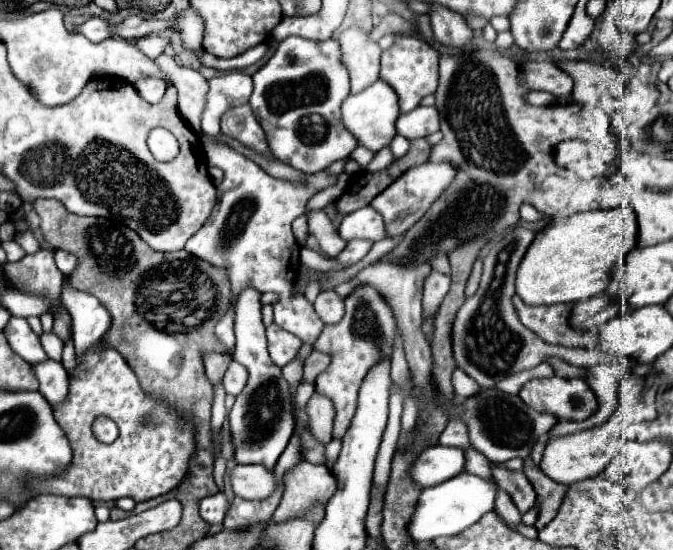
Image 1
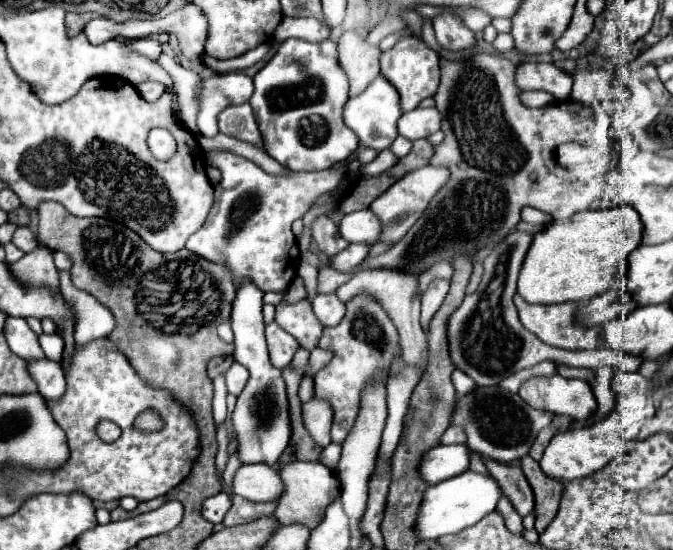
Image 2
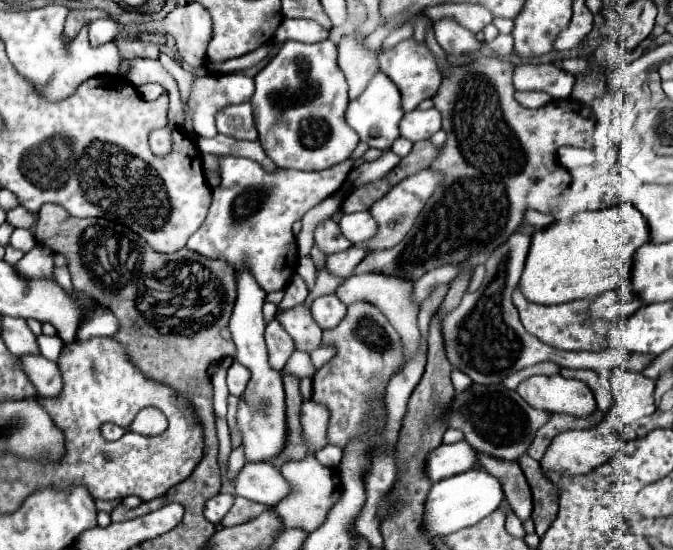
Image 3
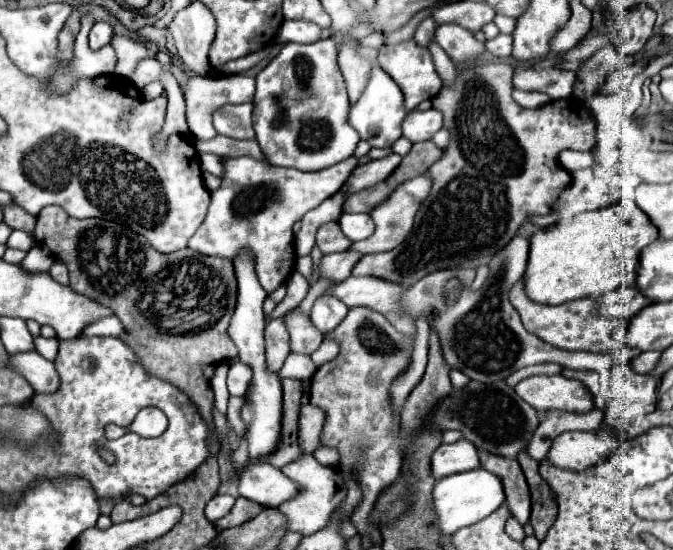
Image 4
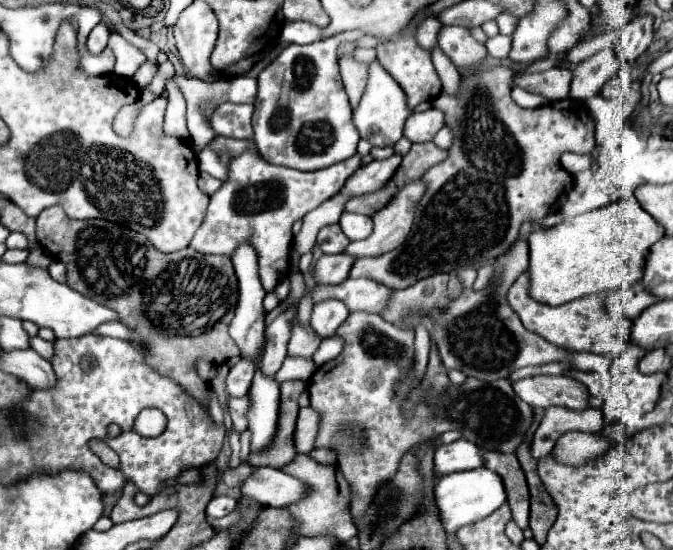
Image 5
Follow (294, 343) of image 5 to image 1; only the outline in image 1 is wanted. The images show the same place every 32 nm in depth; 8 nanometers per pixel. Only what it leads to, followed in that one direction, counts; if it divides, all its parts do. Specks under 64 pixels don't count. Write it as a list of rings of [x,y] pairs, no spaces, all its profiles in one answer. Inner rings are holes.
[[[204,134],[200,136],[206,140],[204,154],[208,164],[218,166],[224,172],[224,180],[220,186],[216,186],[218,202],[212,214],[208,216],[206,224],[194,236],[190,236],[186,250],[214,266],[224,268],[228,272],[234,296],[246,286],[260,292],[276,292],[280,300],[274,304],[274,322],[298,336],[302,344],[314,344],[324,324],[320,324],[312,304],[304,296],[294,296],[294,282],[300,270],[300,244],[296,244],[290,224],[300,214],[308,212],[306,204],[316,192],[336,184],[338,174],[306,174],[300,184],[272,178],[256,162],[248,160],[236,150],[224,144],[214,144],[216,138]]]

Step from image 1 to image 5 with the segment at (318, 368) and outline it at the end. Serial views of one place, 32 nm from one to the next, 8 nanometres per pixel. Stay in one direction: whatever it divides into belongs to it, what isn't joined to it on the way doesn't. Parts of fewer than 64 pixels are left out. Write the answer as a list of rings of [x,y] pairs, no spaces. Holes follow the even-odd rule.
[[[340,336],[322,340],[320,348],[318,348],[316,354],[314,354],[314,364],[320,366],[320,364],[324,364],[324,362],[328,362],[328,360],[334,360],[334,358],[342,352],[342,348],[344,348],[344,340],[342,340]]]

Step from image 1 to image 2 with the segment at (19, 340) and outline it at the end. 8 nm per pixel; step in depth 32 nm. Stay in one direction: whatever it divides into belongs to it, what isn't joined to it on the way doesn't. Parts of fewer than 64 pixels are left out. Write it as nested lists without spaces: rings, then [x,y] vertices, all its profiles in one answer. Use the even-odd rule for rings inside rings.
[[[6,318],[6,324],[4,324],[4,338],[6,338],[6,344],[8,348],[28,360],[28,358],[44,358],[44,352],[38,344],[38,336],[30,330],[30,326],[26,324],[24,318]]]

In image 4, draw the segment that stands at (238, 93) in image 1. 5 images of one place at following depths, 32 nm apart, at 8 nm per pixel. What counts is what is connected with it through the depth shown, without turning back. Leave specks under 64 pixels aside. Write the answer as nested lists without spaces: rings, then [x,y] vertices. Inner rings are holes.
[[[234,74],[228,78],[202,78],[202,76],[190,76],[190,80],[184,84],[184,98],[186,98],[186,118],[188,118],[189,132],[196,142],[209,140],[217,135],[212,124],[212,112],[224,104],[244,104],[252,102],[256,92],[256,80],[244,74]]]

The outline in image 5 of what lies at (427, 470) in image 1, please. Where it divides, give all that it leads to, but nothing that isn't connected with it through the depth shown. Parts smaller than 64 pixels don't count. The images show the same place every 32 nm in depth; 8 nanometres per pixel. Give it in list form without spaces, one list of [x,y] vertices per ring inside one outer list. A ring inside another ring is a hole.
[[[456,440],[452,444],[440,444],[434,452],[434,470],[444,476],[448,472],[474,470],[484,464],[482,450],[470,440]]]

